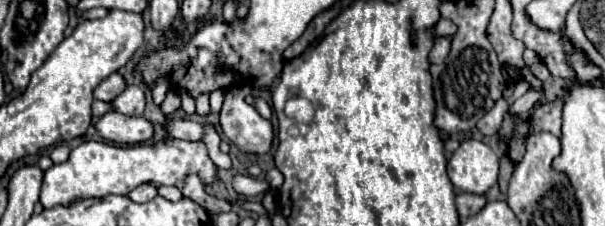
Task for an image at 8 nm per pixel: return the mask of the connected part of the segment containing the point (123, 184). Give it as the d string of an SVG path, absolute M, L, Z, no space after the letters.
M163 138L153 144L137 146L113 146L107 142L81 142L71 150L67 162L51 166L45 172L41 186L41 204L53 208L57 204L69 204L75 198L103 198L107 194L127 194L143 182L153 182L153 186L185 186L185 176L197 174L201 182L213 184L217 180L217 166L207 154L203 140L189 142L177 138Z

